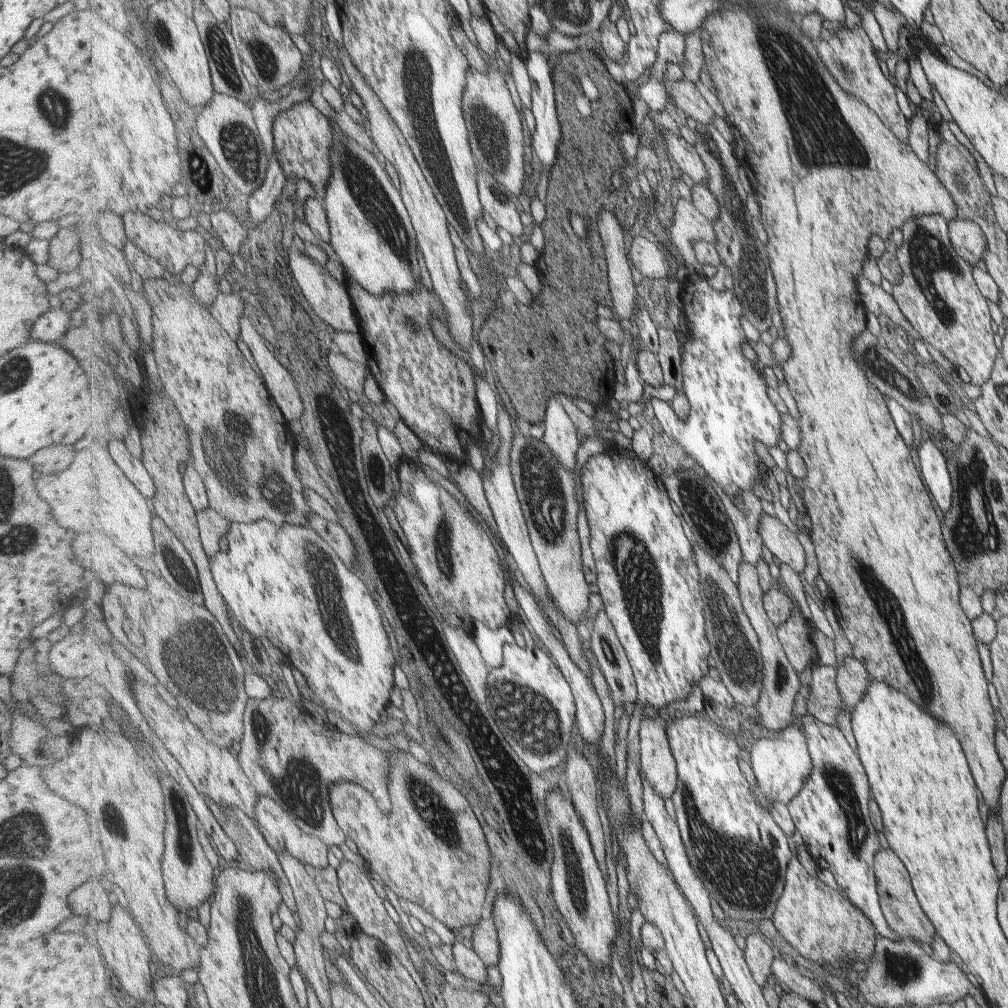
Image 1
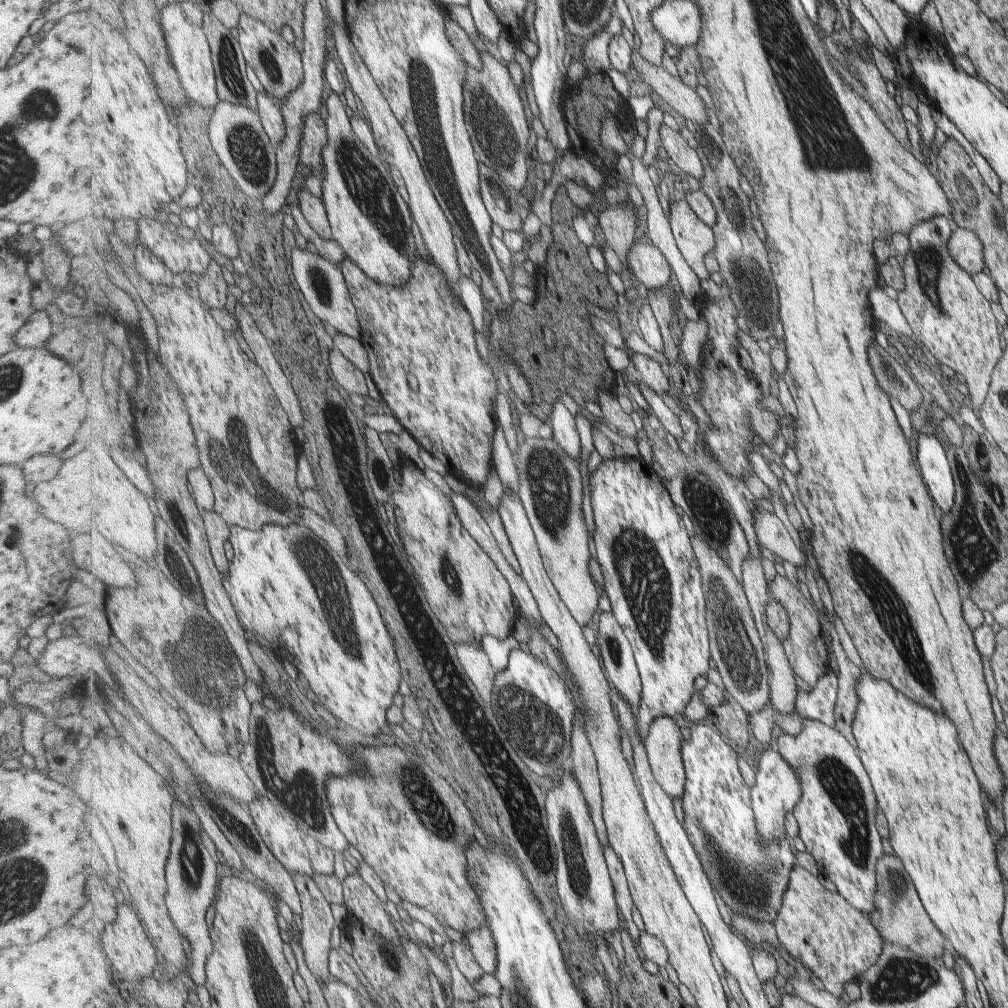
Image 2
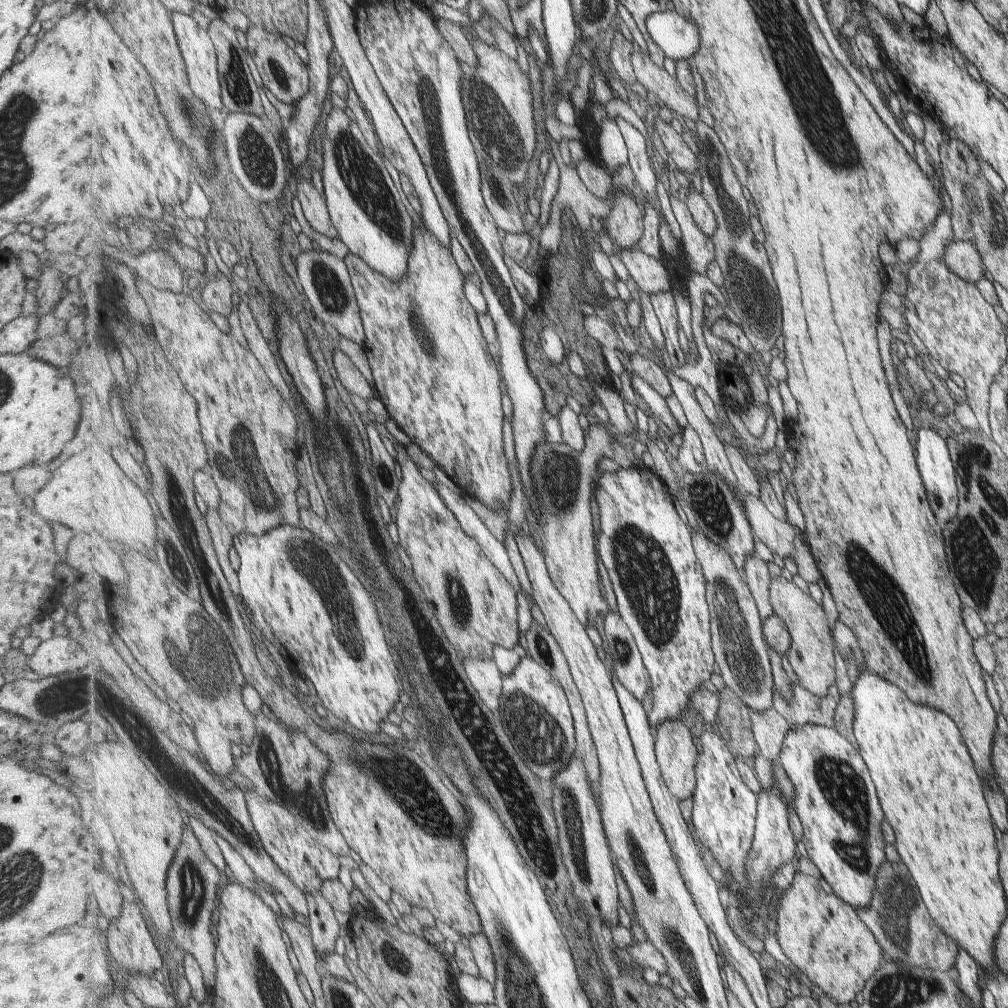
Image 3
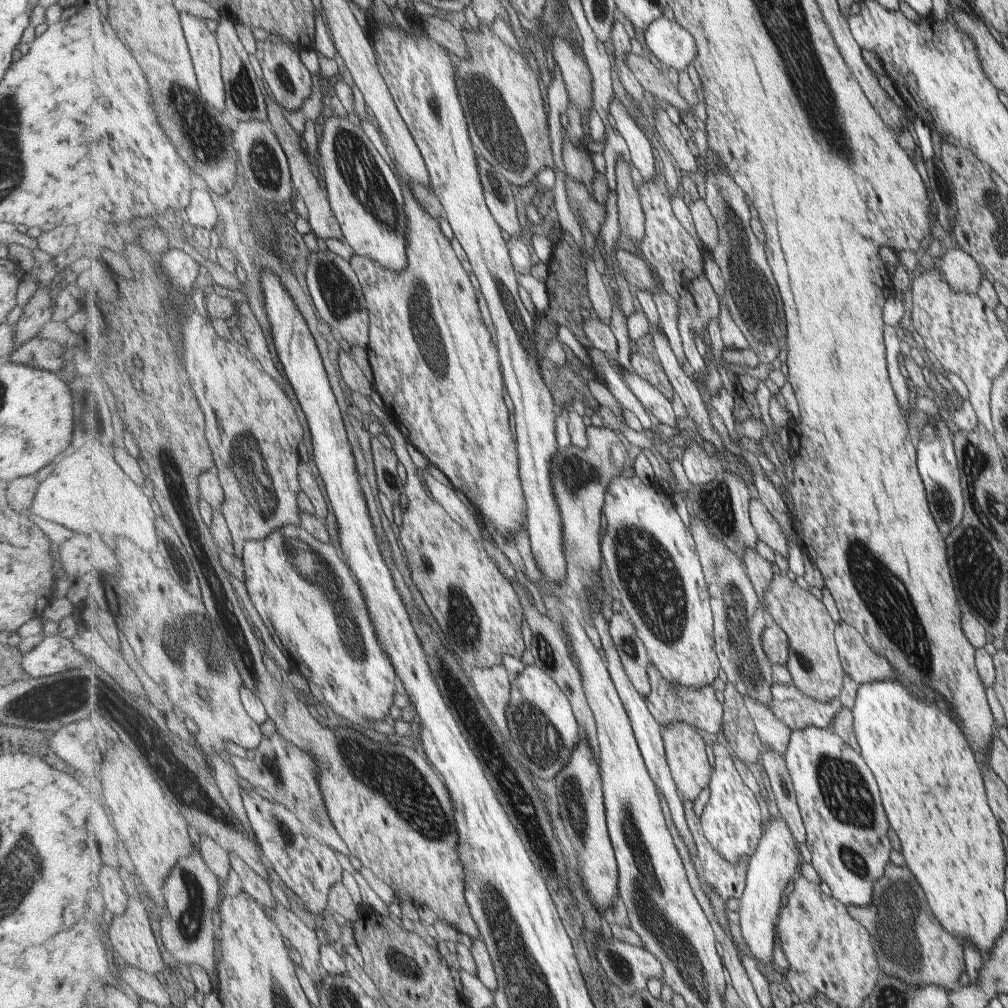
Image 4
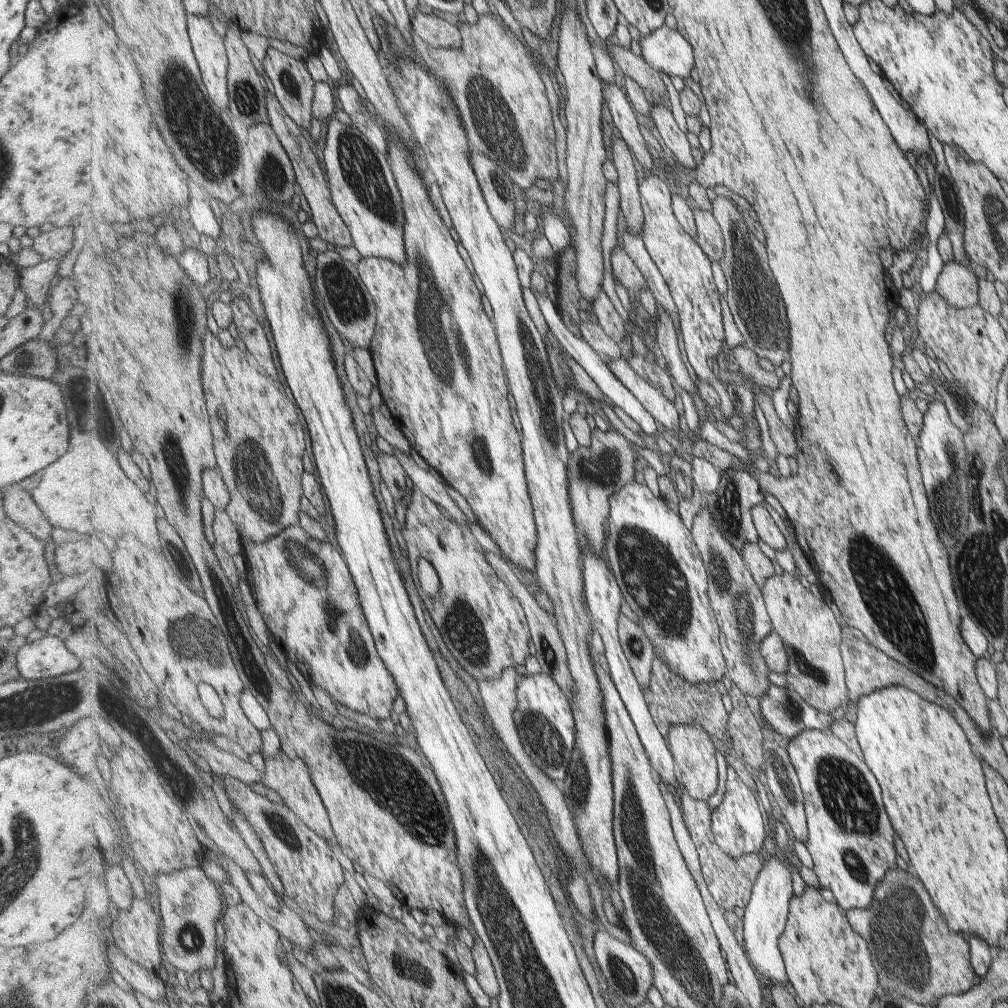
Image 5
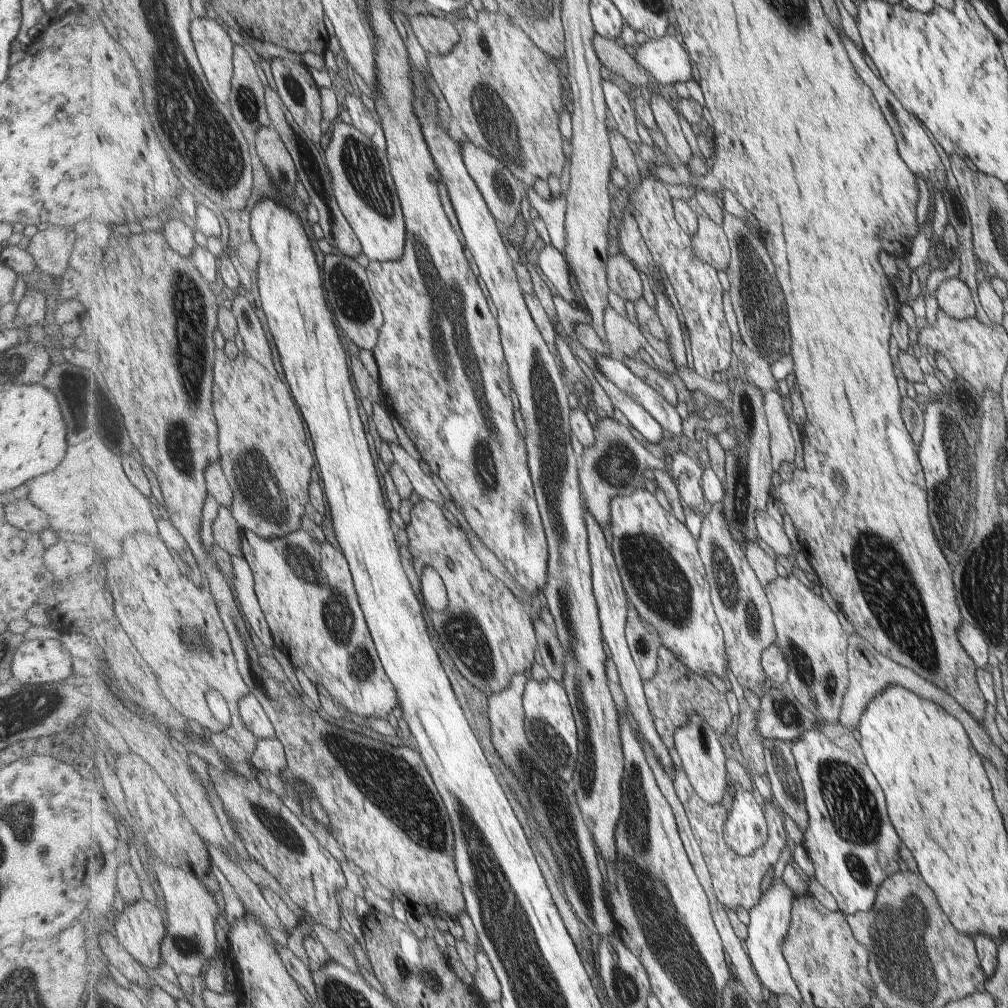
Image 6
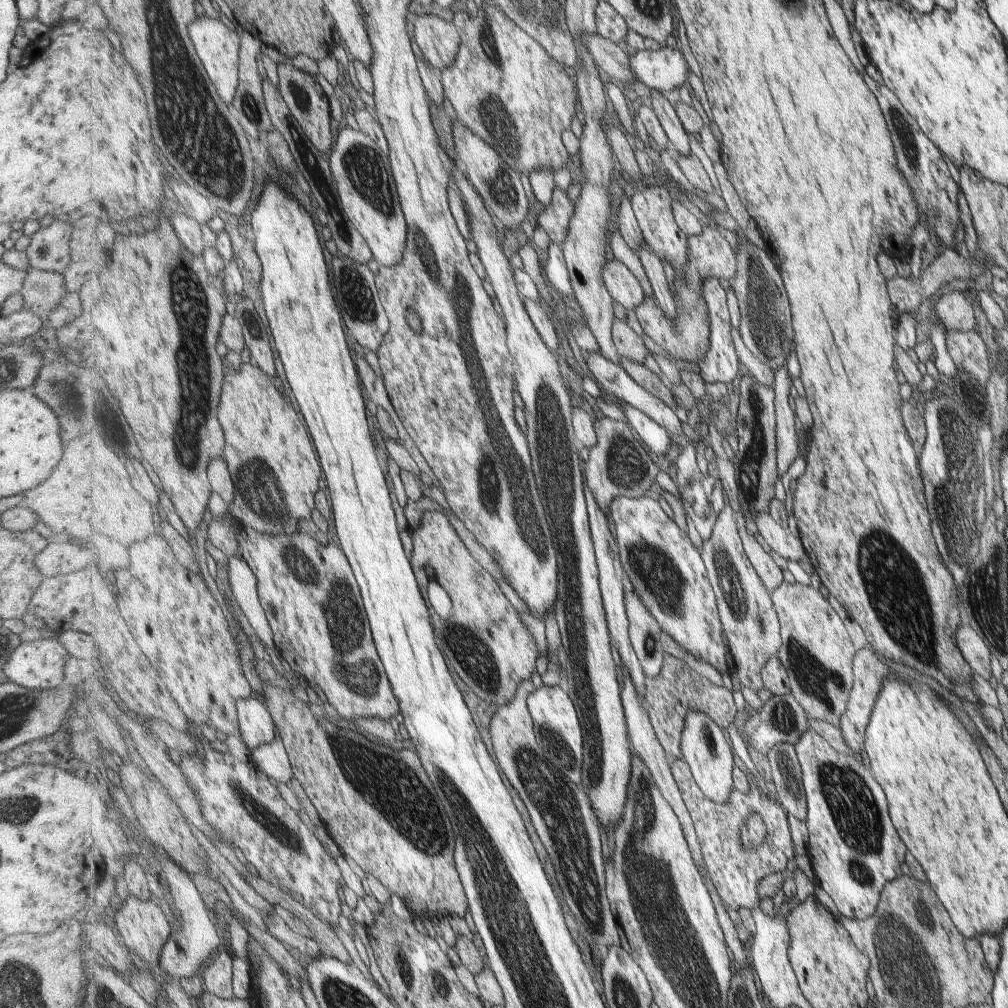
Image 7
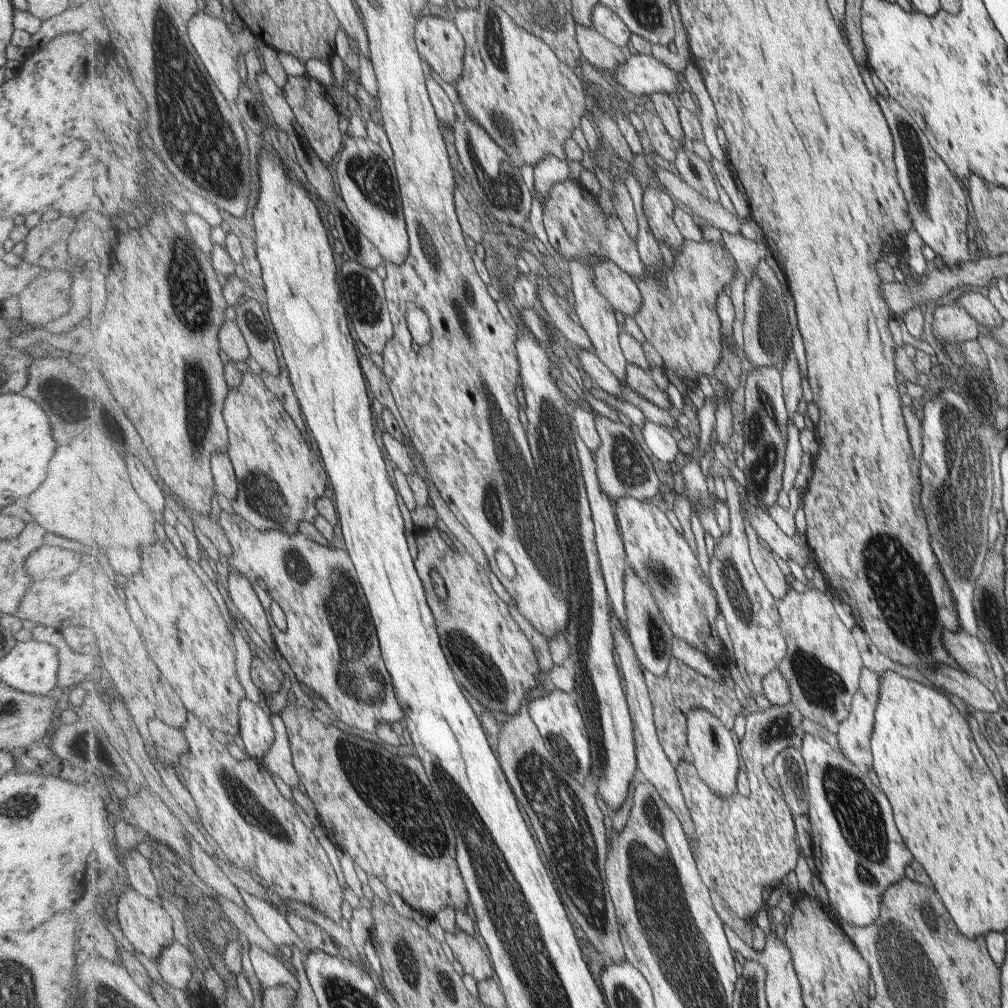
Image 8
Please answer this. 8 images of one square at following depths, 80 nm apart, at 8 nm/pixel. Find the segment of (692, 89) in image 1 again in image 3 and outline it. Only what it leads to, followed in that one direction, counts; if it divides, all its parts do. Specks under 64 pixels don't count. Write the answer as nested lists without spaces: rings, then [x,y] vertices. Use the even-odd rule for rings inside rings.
[[[641,51],[632,54],[632,65],[643,91],[652,91],[664,105],[677,114],[693,121],[699,120],[697,100],[681,86],[677,76],[669,74],[664,66],[657,66],[651,55]]]

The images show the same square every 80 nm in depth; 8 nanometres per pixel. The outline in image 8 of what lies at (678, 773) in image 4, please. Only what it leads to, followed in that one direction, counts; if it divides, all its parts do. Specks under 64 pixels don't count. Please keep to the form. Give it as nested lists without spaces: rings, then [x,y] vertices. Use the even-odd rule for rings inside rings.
[[[704,708],[693,709],[688,714],[688,741],[689,759],[695,763],[702,779],[720,797],[730,797],[738,792],[741,771],[739,767],[743,765],[740,748],[737,747],[730,736],[733,736],[730,728],[710,710]]]

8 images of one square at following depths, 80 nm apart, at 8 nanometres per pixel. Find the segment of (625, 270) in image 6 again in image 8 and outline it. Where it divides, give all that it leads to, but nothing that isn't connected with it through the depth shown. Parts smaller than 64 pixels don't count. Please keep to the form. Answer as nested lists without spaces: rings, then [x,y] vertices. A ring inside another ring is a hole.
[[[598,261],[593,268],[595,284],[611,306],[623,316],[634,317],[642,305],[642,294],[637,280],[615,261]]]

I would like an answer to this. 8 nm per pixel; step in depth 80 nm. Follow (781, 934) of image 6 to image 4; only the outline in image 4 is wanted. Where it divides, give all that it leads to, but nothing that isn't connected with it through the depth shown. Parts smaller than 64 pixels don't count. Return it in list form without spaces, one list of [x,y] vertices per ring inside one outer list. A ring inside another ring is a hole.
[[[770,817],[770,823],[765,825],[765,834],[760,835],[759,844],[750,856],[746,894],[739,900],[739,913],[742,933],[749,947],[749,954],[757,962],[770,964],[772,968],[775,968],[775,964],[773,963],[773,928],[775,928],[775,922],[778,921],[778,914],[782,908],[781,896],[783,896],[783,890],[785,890],[787,882],[793,880],[798,875],[800,862],[797,843],[791,836],[791,833],[789,833],[787,825],[781,818],[774,821]]]

